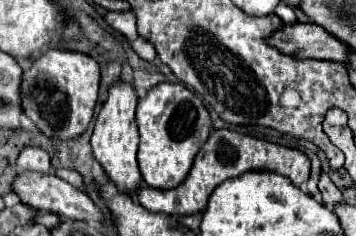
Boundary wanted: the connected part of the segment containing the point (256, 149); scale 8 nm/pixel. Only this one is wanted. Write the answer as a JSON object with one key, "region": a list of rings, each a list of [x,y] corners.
{"region":[[[217,129],[209,135],[209,139],[205,141],[205,145],[201,147],[201,151],[195,157],[195,163],[187,175],[187,179],[175,187],[175,189],[151,189],[147,185],[143,185],[137,195],[139,195],[139,203],[153,211],[153,213],[165,213],[165,215],[195,215],[207,209],[207,201],[209,195],[213,193],[213,189],[223,183],[225,179],[243,175],[247,171],[273,171],[273,173],[281,173],[285,177],[289,177],[293,181],[293,185],[301,185],[309,179],[309,159],[305,153],[297,151],[297,149],[289,149],[289,147],[281,147],[281,145],[273,145],[249,135],[241,135],[237,131],[229,131],[229,129]]]}

